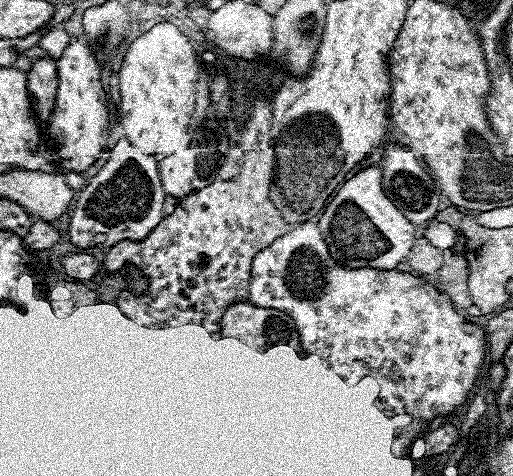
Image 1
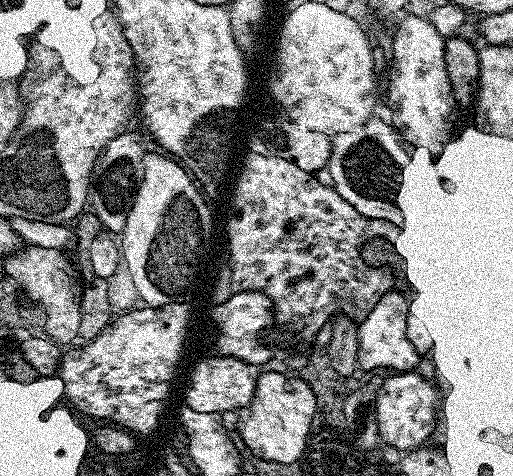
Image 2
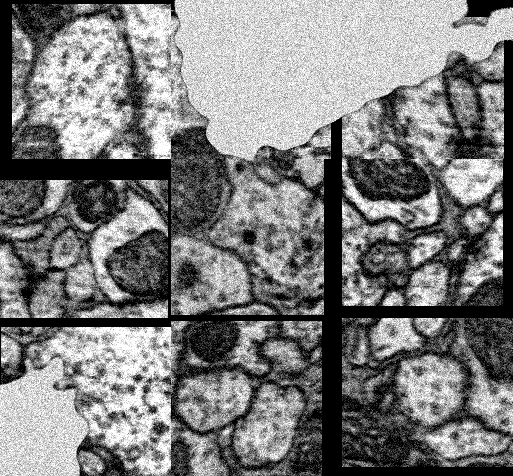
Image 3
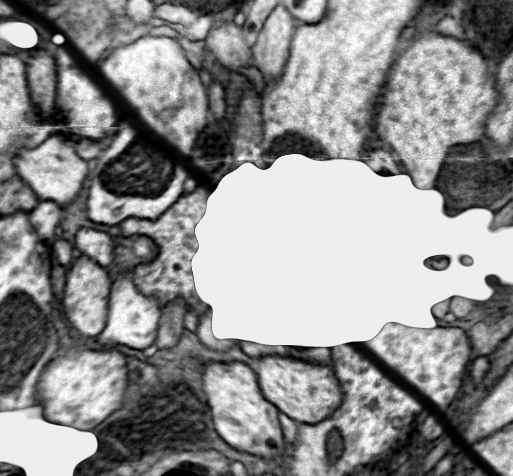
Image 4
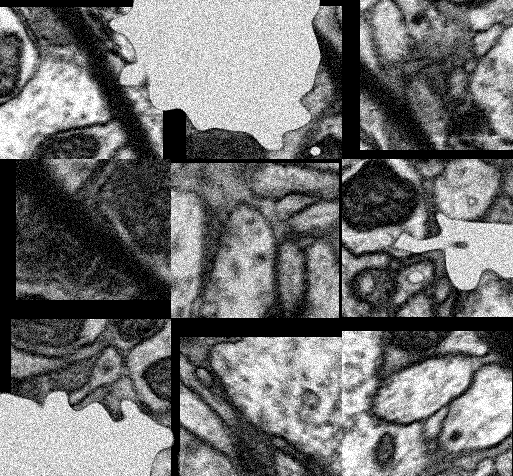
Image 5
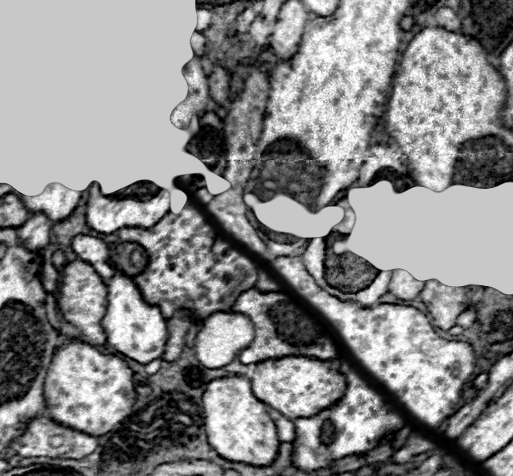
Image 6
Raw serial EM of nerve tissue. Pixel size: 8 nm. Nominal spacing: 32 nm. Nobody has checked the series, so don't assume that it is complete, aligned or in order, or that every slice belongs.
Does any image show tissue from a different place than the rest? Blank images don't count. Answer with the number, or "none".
none

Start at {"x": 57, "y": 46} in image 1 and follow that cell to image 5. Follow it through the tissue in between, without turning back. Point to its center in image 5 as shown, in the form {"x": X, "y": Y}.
{"x": 296, "y": 202}

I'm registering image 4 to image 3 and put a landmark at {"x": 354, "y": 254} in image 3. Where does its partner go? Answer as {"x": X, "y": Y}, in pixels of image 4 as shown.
{"x": 167, "y": 244}

